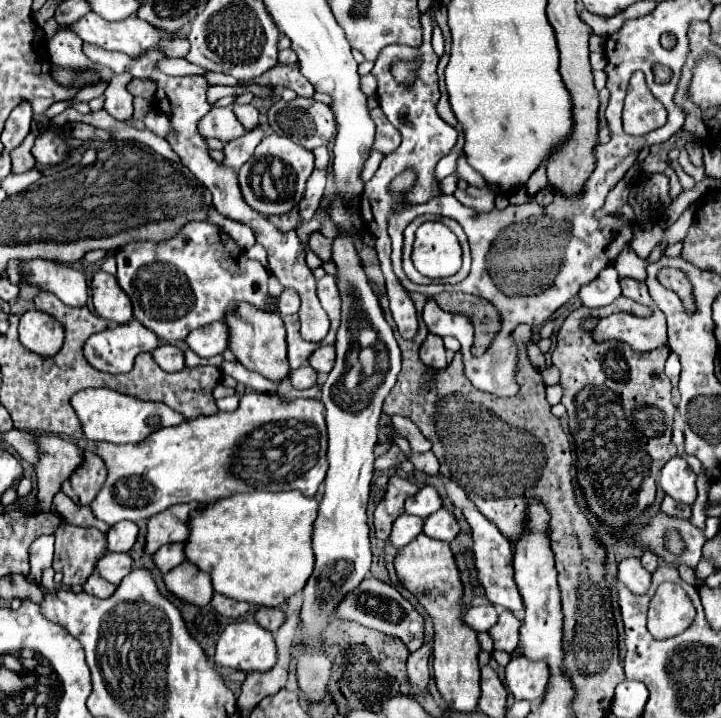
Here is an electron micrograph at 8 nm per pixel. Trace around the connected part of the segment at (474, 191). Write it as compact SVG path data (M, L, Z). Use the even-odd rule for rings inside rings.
M468 187L466 191L456 189L454 197L460 203L464 203L476 211L492 211L494 209L494 191L490 191L490 189L478 189L478 187Z

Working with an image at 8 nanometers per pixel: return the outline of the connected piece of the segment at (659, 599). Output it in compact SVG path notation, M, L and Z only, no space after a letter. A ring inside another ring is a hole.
M664 583L656 589L648 609L648 631L656 639L668 639L692 625L696 609L678 583Z

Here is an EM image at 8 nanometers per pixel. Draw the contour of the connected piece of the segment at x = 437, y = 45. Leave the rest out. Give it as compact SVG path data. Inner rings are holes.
M433 22L433 35L432 35L432 47L435 53L441 57L444 54L444 38L441 29L437 26L437 23Z

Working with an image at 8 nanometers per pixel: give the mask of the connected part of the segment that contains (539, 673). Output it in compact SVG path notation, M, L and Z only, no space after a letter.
M512 655L506 665L506 685L512 691L514 699L538 699L550 679L550 669L544 661L530 661L522 655Z

